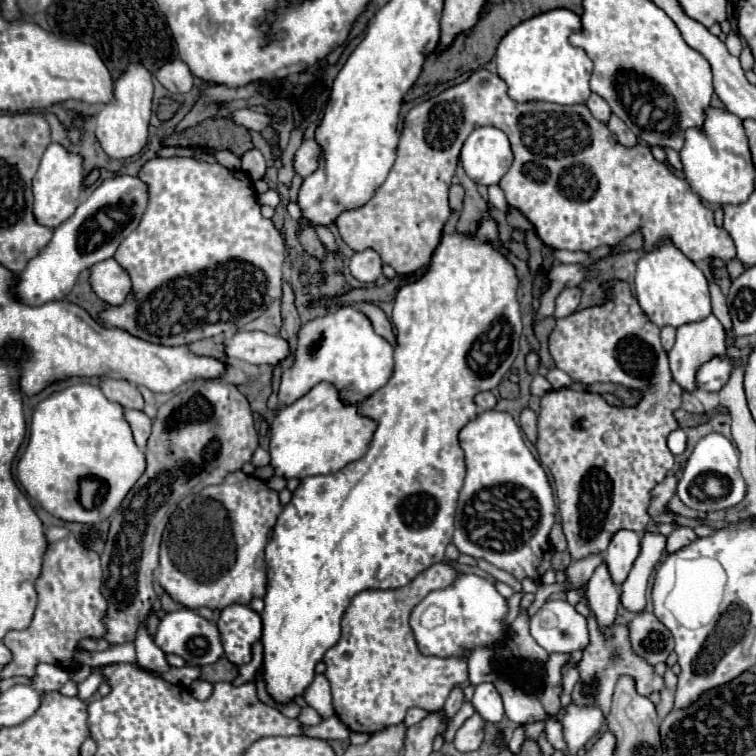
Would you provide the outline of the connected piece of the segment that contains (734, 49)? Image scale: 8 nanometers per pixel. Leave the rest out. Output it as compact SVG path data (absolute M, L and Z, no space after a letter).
M730 31L730 33L728 33L726 47L728 47L728 51L730 51L734 57L738 57L738 55L740 55L740 49L742 49L742 39L740 39L740 35L738 35L736 31Z

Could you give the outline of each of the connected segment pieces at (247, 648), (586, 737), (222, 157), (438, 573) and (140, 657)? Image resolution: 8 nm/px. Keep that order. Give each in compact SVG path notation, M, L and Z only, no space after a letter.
M230 605L216 621L224 653L230 663L246 665L252 659L252 645L262 635L262 619L248 605Z
M570 703L562 717L562 733L568 753L576 755L604 725L604 713L596 705Z
M214 151L212 155L214 155L214 159L216 159L222 167L228 167L228 169L232 169L232 171L238 171L238 169L240 169L240 159L238 159L234 153L230 153L230 151Z
M438 563L396 591L362 591L350 601L342 617L342 637L322 657L326 663L324 675L332 687L336 717L350 731L376 733L398 725L410 707L422 707L430 713L438 711L450 691L468 681L466 659L424 657L408 625L412 607L430 591L448 587L456 579L456 573L460 571L452 565Z
M140 627L138 635L136 635L136 663L144 669L150 669L150 671L168 671L170 665L164 657L164 651L154 643L154 639L148 635L148 631L144 627Z

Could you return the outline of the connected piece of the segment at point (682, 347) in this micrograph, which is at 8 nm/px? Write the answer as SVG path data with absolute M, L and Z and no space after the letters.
M710 313L706 319L684 323L676 329L676 343L668 353L674 381L686 389L692 389L692 373L700 361L708 361L712 353L726 353L726 331L722 323Z

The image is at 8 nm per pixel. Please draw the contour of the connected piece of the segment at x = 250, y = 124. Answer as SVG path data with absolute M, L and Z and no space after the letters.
M236 109L230 113L230 119L236 123L236 125L242 125L250 131L262 131L264 127L272 125L276 119L272 119L270 115L264 115L264 113L256 113L256 111L250 111L250 109Z

